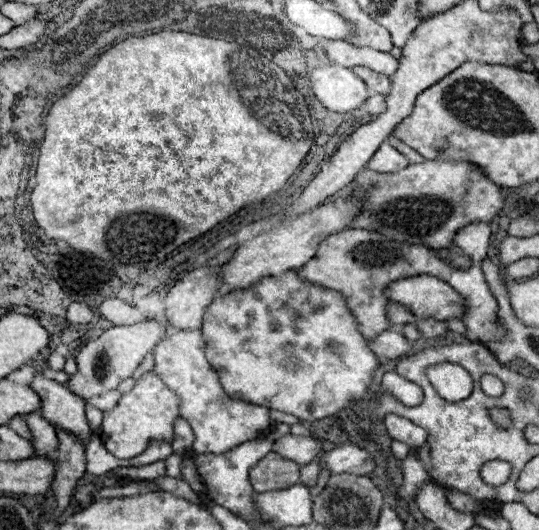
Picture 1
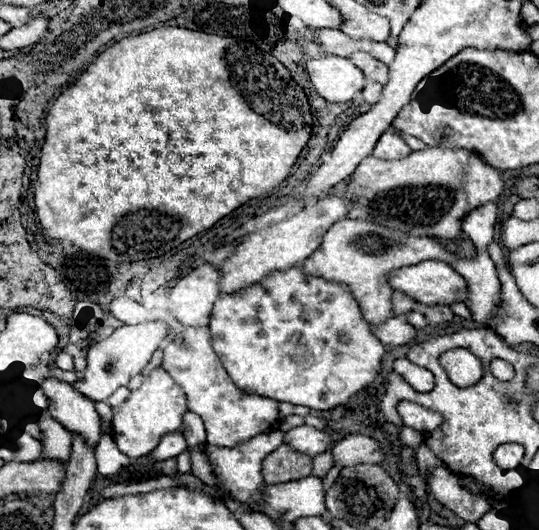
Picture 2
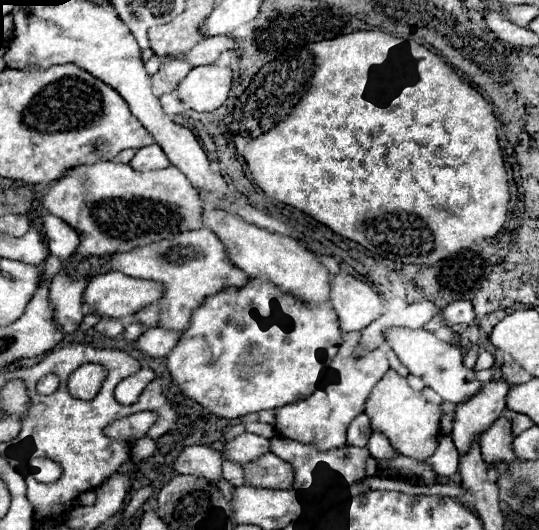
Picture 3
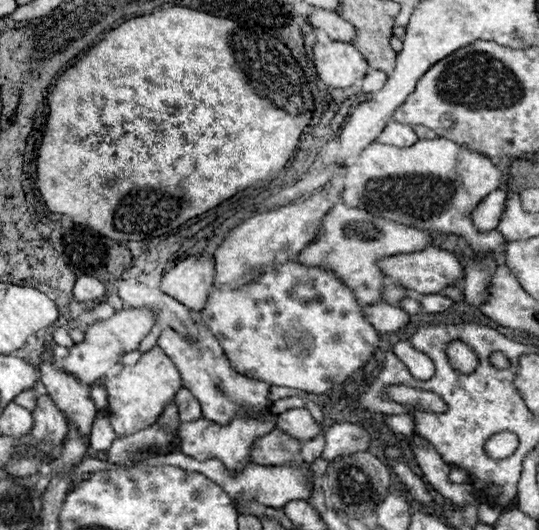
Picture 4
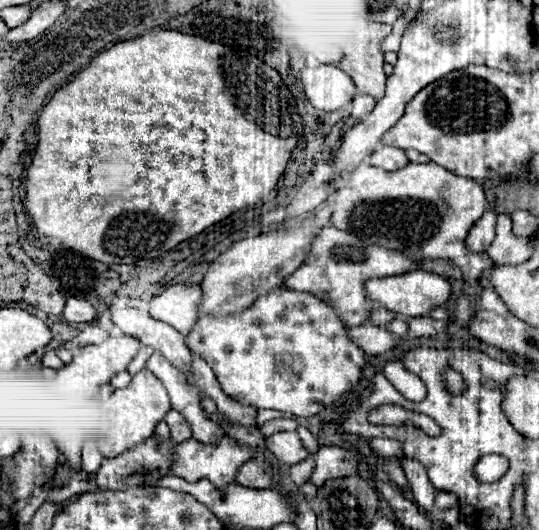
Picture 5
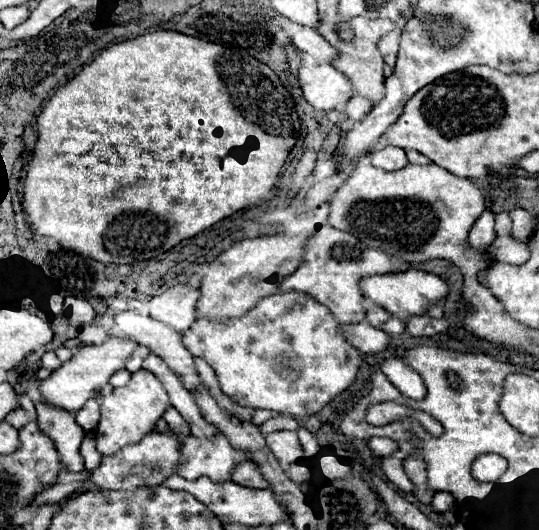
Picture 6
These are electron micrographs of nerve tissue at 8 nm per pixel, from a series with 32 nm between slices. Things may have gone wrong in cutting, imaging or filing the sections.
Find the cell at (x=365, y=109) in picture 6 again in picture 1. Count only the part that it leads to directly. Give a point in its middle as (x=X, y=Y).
(x=376, y=104)

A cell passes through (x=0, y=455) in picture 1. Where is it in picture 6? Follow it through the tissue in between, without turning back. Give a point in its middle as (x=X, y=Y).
(x=6, y=440)

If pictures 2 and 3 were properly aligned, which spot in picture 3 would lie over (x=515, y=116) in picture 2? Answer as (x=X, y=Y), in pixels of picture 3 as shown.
(x=24, y=132)

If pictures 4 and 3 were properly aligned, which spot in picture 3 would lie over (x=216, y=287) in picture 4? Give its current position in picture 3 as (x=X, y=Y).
(x=331, y=310)

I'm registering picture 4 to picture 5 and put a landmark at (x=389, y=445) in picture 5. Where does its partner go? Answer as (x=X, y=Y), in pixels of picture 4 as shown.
(x=398, y=421)

